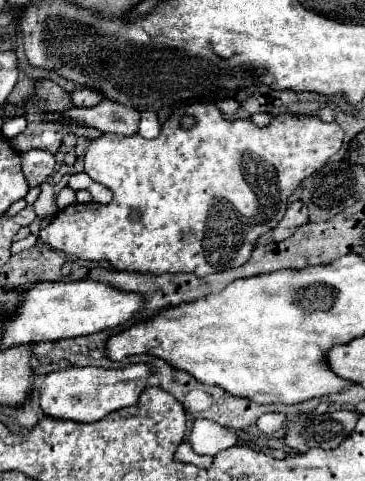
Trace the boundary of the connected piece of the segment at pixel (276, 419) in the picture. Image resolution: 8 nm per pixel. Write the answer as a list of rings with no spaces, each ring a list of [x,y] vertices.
[[[267,413],[267,415],[261,415],[255,425],[263,433],[275,433],[275,431],[279,431],[285,425],[285,415],[283,413]]]

